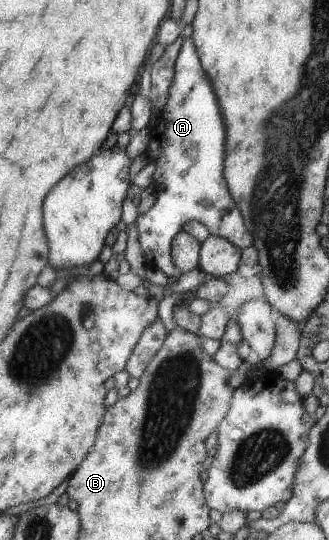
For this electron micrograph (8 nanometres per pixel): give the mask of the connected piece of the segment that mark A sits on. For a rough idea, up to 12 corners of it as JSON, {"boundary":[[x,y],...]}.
{"boundary":[[190,38],[148,134],[155,200],[135,220],[174,282],[189,219],[251,246],[223,177],[225,127]]}

